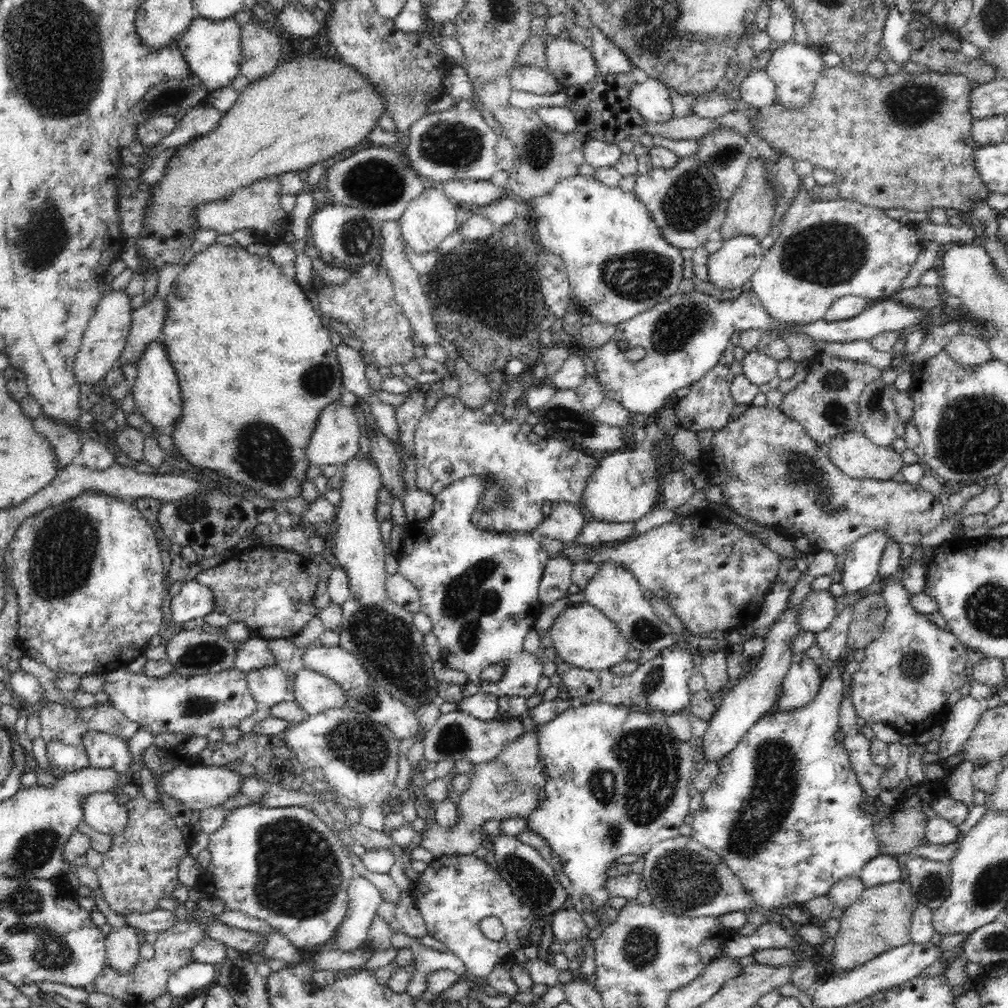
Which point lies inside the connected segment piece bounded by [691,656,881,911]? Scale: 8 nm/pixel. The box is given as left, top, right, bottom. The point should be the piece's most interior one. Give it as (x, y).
(784, 814)

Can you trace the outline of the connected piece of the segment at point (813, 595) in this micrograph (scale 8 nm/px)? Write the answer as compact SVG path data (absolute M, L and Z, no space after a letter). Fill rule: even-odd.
M829 589L810 591L801 602L799 627L804 632L826 630L836 616L836 596Z

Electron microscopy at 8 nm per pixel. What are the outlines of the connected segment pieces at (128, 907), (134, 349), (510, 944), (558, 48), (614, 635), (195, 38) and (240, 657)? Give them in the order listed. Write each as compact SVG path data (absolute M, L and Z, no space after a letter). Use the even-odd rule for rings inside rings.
M140 794L130 799L126 806L128 826L124 832L112 837L112 845L102 856L102 864L95 870L102 896L115 913L126 917L131 913L150 913L159 909L162 898L172 898L178 887L178 864L189 854L190 845L185 842L182 832L176 827L175 820L158 802L150 802Z
M154 296L138 310L132 312L132 324L130 324L130 336L122 352L118 366L125 364L135 365L143 354L147 344L164 339L162 330L166 320L166 309L169 308L167 300L161 300Z
M443 855L434 858L414 881L409 881L409 893L424 918L428 935L446 946L467 968L467 977L480 980L498 964L509 965L513 952L526 947L526 938L536 917L528 910L501 874L500 865L486 865L485 858L472 855ZM484 918L500 918L505 935L500 942L488 940L479 925Z
M533 15L531 32L545 40L547 70L562 86L581 85L597 74L596 57L582 43L550 37L545 15Z
M586 602L569 604L561 611L550 626L548 640L564 662L593 671L610 669L614 664L622 662L631 649L630 642L620 633L616 622Z
M196 17L189 29L176 40L180 47L189 69L196 73L208 90L216 90L231 84L240 70L241 59L241 25L234 17L221 21L208 21L202 17Z
M250 636L247 641L236 643L235 668L250 672L259 668L280 666L268 649L268 639Z

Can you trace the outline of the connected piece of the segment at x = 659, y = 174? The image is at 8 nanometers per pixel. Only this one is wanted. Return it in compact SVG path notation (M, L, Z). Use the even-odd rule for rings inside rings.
M683 156L672 167L653 168L649 173L637 175L633 193L645 203L661 235L674 248L695 250L721 226L724 204L716 177L694 156Z

